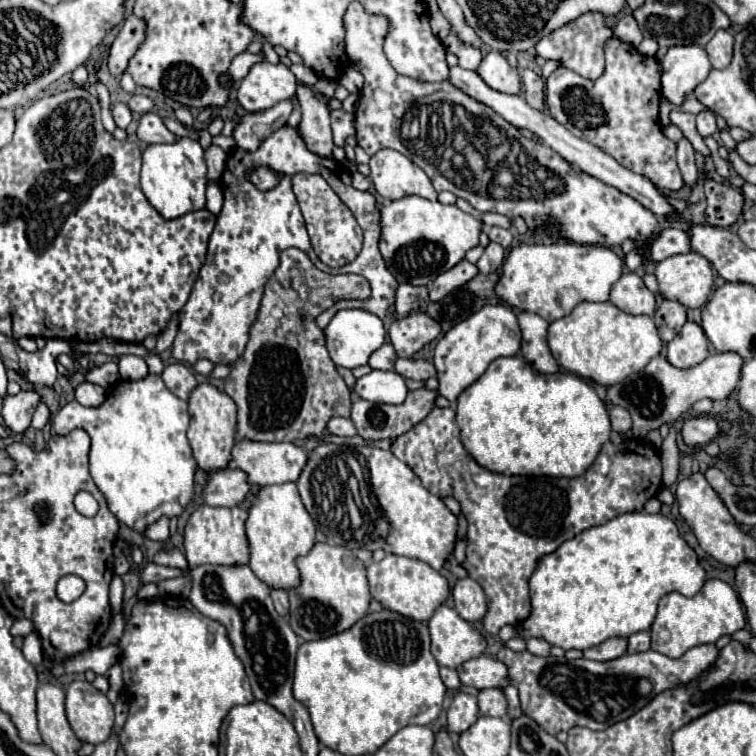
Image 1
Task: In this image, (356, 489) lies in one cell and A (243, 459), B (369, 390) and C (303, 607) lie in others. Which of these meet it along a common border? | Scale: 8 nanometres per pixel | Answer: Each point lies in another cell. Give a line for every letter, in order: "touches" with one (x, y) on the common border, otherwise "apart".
A: touches (302, 468)
B: apart
C: touches (336, 544)

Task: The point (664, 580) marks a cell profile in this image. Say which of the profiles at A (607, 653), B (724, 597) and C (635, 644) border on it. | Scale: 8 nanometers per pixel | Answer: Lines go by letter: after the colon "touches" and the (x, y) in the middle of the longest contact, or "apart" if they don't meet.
A: touches (605, 640)
B: touches (673, 592)
C: touches (638, 631)

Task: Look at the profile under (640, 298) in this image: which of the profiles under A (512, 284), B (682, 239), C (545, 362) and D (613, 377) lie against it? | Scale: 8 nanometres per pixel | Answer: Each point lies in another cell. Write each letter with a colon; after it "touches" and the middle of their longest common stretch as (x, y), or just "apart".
A: touches (612, 285)
B: apart
C: apart
D: touches (627, 312)

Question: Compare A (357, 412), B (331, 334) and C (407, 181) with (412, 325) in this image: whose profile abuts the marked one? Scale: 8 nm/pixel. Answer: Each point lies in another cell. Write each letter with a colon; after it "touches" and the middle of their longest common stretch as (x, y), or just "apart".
A: apart
B: touches (386, 332)
C: apart

